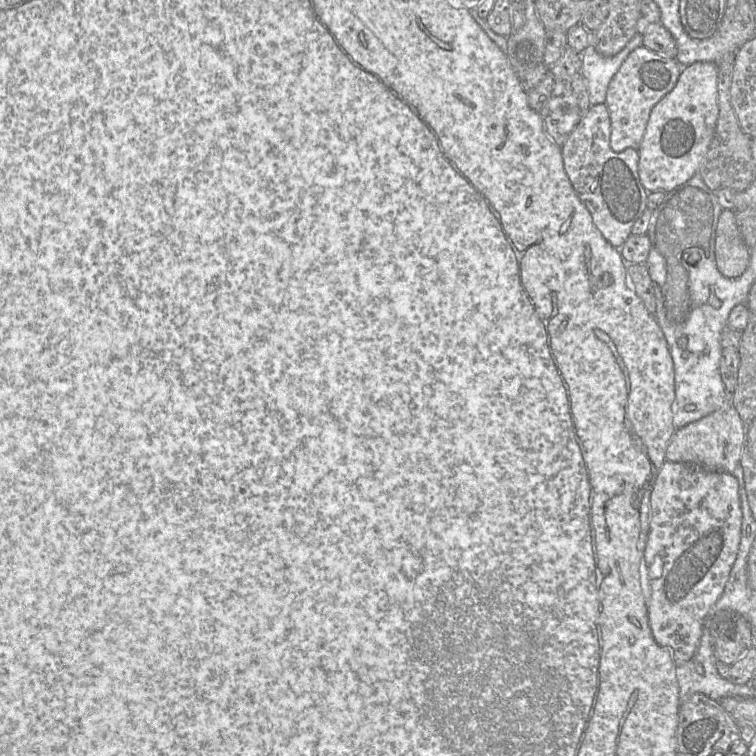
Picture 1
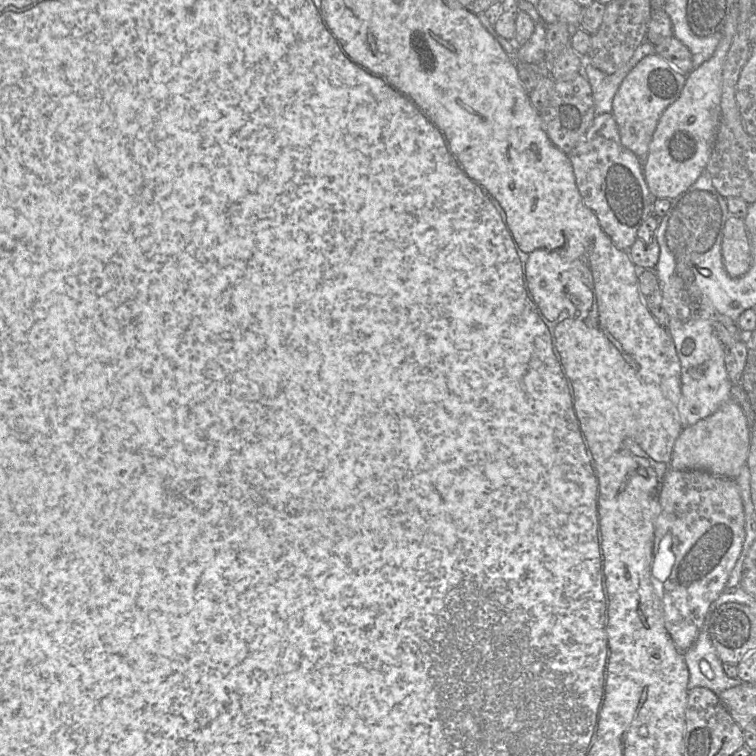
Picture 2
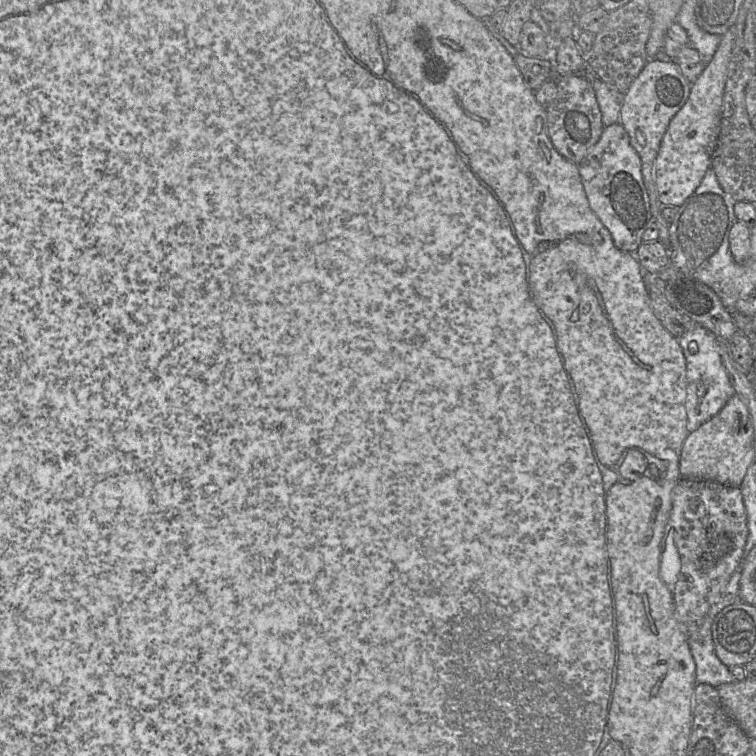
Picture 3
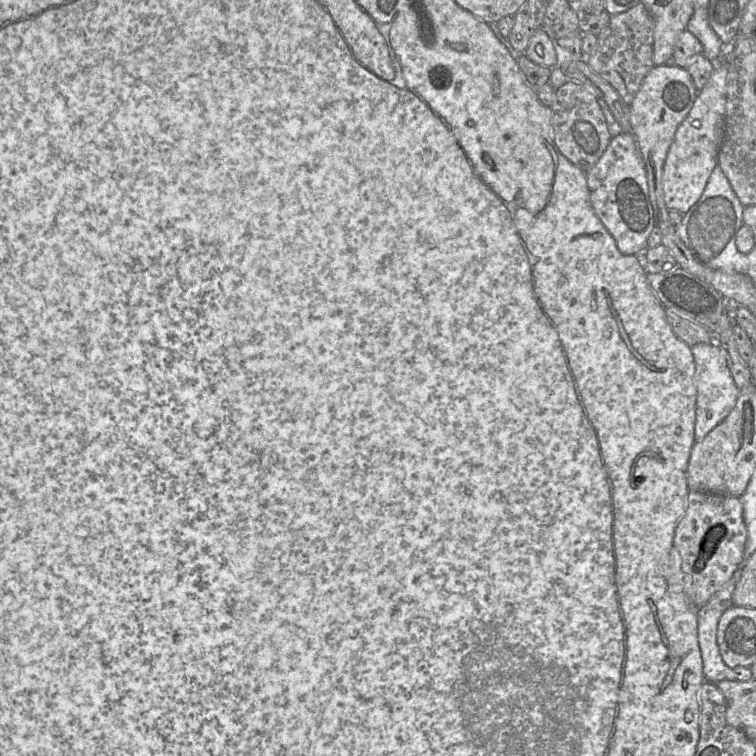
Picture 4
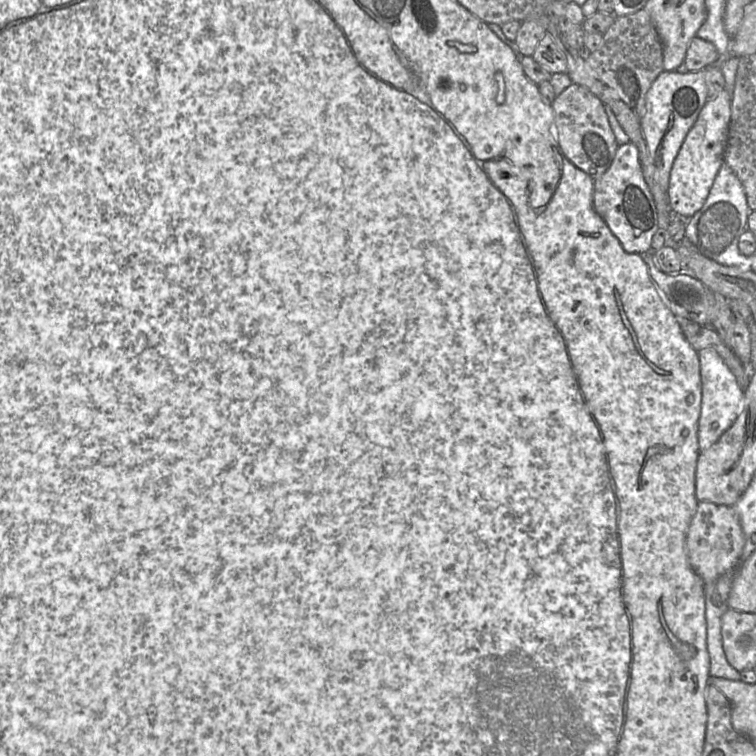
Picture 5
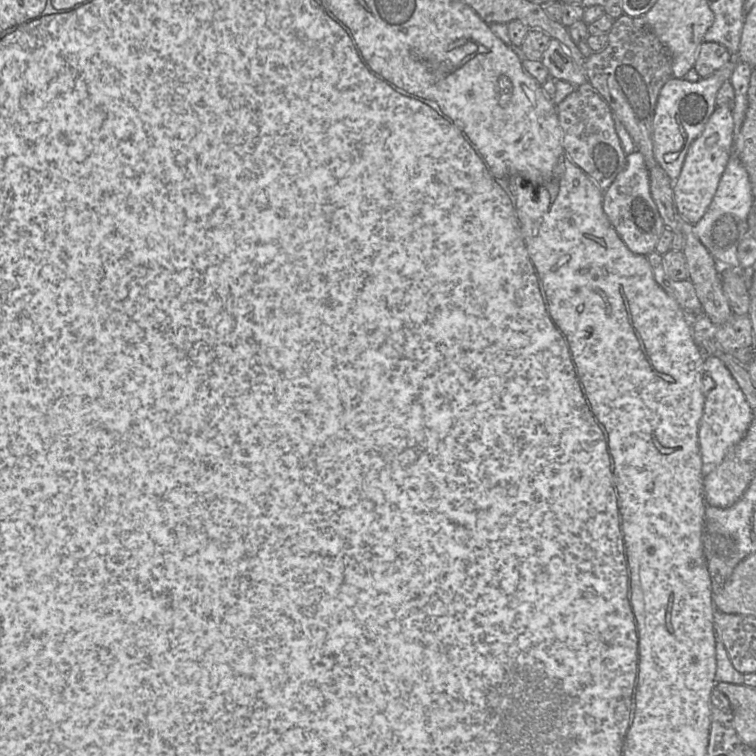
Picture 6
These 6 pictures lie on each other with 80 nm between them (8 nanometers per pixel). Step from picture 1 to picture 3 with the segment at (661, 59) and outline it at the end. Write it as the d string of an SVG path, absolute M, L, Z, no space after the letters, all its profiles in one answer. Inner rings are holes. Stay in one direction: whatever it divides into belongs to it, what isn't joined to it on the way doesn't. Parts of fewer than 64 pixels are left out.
M660 59L648 60L640 74L633 81L629 89L623 94L619 115L619 123L627 132L630 143L638 153L645 188L650 201L652 220L658 227L658 241L663 245L669 244L669 224L664 219L659 194L655 182L655 161L662 138L673 116L686 103L691 89L691 83L683 76L680 69L672 61Z

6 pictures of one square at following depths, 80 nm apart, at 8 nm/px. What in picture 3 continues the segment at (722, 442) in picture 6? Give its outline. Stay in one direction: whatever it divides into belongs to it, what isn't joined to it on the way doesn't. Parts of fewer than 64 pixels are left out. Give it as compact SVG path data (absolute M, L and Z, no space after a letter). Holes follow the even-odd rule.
M694 324L677 339L686 359L687 429L689 432L693 432L718 414L729 399L735 395L735 392L722 363L720 342L713 333Z

